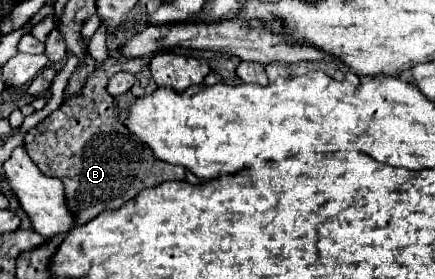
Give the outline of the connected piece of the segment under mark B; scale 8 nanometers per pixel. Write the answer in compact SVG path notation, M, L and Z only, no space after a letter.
M109 58L107 62L97 64L97 70L93 72L93 76L89 76L89 80L83 86L83 92L79 96L63 102L59 110L51 112L43 122L33 126L25 134L25 150L27 150L29 158L39 166L39 170L45 176L57 176L63 180L67 206L75 220L75 226L81 226L81 224L93 220L103 210L121 208L127 200L135 198L145 188L153 188L165 180L183 180L185 178L185 168L157 160L153 156L151 148L143 140L133 136L133 132L129 132L129 128L125 128L125 122L119 118L119 108L117 108L113 96L109 96L105 90L109 76L121 71L134 75L148 67L149 63L150 58L135 58L124 63L119 62L117 58Z

